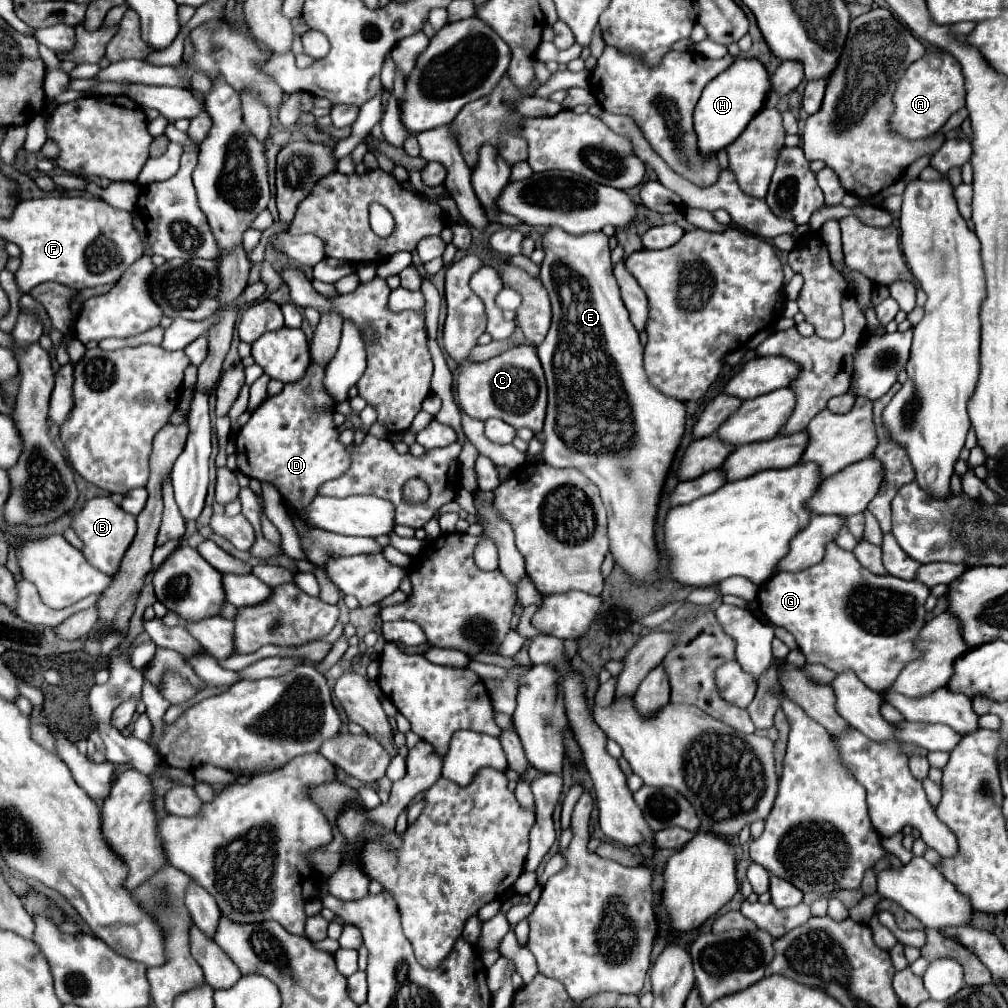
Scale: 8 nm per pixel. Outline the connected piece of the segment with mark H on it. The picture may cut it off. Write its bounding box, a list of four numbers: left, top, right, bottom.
[695,57,771,151]

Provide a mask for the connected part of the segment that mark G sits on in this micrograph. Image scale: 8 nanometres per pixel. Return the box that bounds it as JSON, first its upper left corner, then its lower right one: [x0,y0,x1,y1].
[757,543,927,693]

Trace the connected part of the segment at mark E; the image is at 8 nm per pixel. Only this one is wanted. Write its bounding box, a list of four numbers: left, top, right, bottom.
[537,227,685,585]

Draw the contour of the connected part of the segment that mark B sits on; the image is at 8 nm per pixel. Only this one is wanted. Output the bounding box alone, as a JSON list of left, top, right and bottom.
[73,495,135,575]

